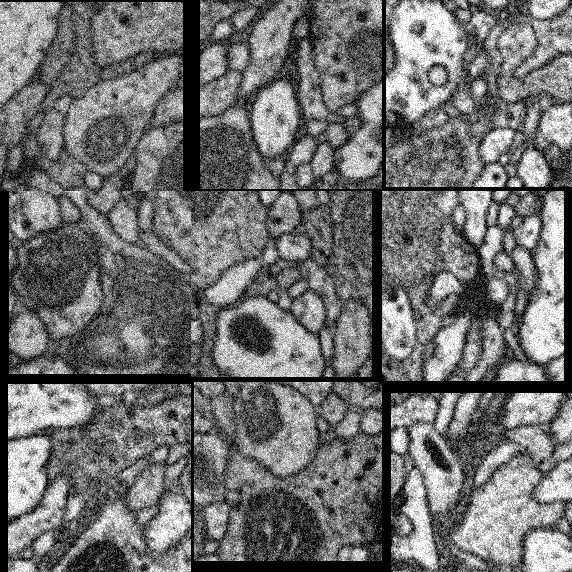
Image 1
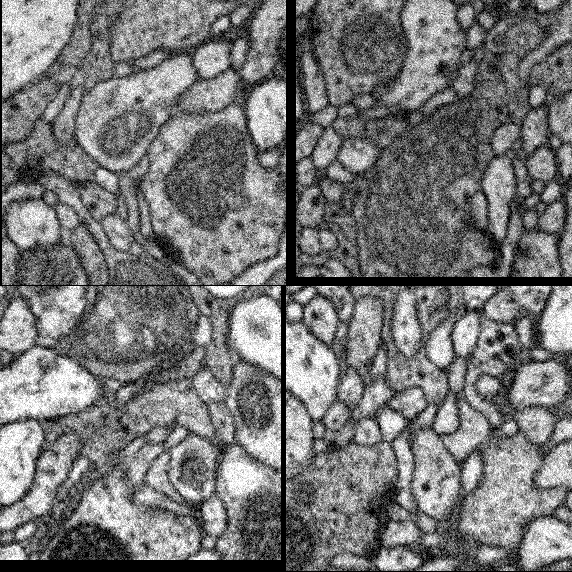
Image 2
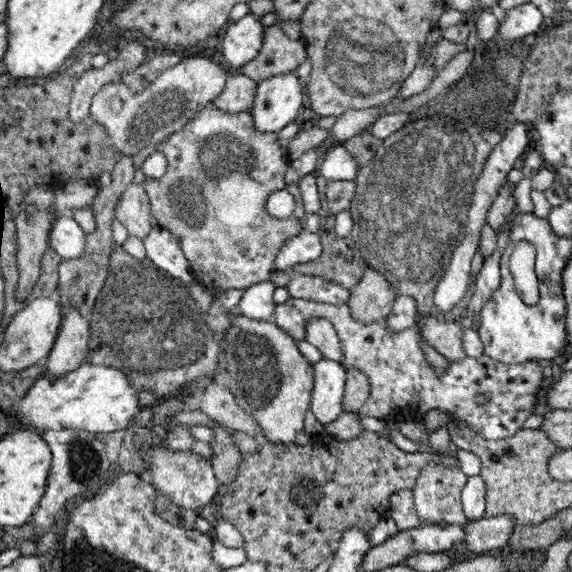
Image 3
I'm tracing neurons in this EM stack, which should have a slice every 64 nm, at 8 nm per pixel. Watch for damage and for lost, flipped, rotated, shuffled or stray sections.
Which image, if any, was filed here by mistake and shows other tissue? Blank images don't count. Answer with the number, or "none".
none

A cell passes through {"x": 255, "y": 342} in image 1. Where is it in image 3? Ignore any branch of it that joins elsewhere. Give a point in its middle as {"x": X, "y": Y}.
{"x": 329, "y": 400}

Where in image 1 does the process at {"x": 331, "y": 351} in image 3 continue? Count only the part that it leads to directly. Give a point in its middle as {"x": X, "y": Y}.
{"x": 308, "y": 309}

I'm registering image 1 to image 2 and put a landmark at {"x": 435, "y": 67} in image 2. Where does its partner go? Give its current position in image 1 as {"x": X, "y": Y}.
{"x": 429, "y": 73}

